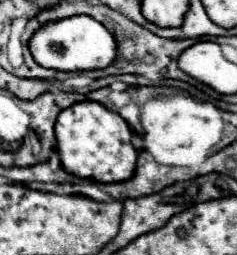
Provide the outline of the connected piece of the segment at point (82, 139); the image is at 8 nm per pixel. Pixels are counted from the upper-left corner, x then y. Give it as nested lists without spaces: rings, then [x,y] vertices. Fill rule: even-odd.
[[[80,101],[64,109],[56,119],[56,149],[62,167],[78,177],[90,177],[100,183],[126,181],[136,169],[136,149],[132,147],[132,131],[128,123],[114,111],[96,101]]]

